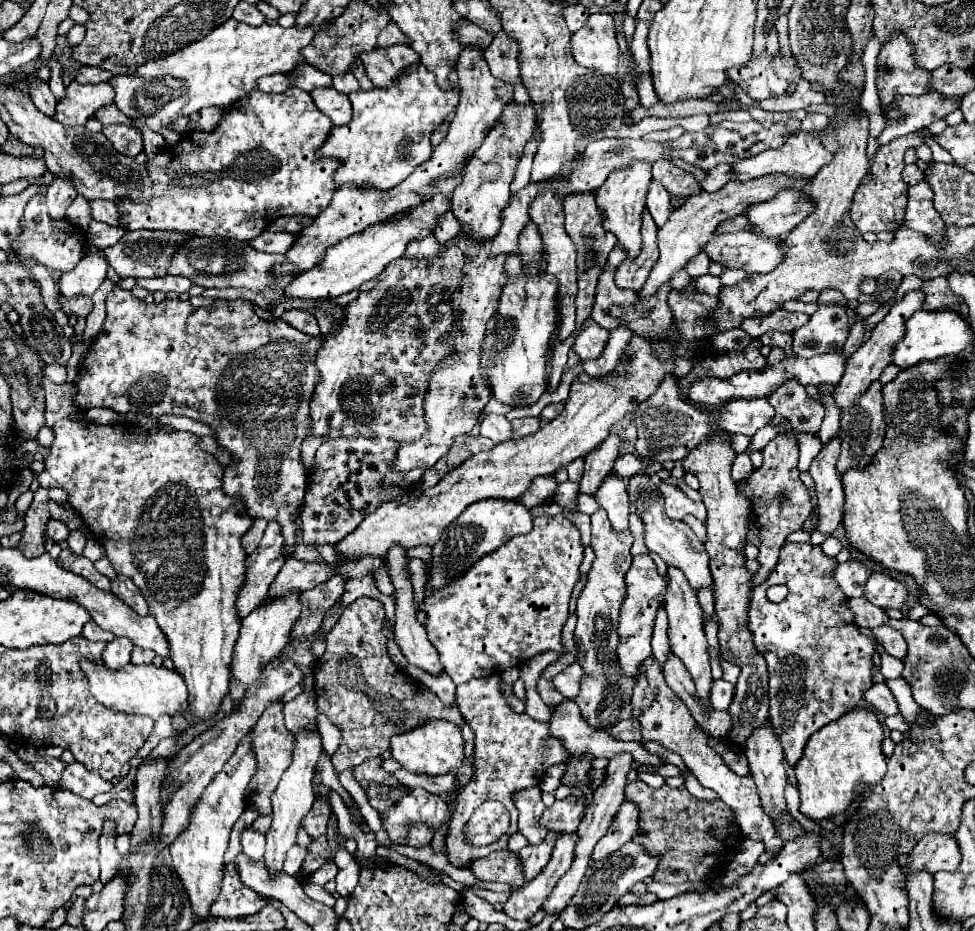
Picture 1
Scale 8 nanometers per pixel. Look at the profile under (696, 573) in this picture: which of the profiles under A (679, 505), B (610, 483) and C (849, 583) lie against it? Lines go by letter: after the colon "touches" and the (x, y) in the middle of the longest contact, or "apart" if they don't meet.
A: touches (664, 506)
B: touches (627, 490)
C: apart

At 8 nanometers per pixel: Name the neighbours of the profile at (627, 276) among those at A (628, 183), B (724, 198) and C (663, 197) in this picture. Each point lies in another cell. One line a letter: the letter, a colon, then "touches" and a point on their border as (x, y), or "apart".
A: touches (641, 236)
B: touches (655, 260)
C: touches (651, 217)

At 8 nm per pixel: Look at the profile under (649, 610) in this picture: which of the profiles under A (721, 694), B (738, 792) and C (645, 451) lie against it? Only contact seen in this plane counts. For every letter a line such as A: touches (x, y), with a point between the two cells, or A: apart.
A: apart
B: touches (642, 663)
C: apart

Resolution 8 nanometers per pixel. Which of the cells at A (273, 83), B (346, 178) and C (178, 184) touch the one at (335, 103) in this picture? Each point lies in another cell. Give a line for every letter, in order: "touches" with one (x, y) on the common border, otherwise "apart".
A: apart
B: touches (351, 113)
C: touches (320, 110)

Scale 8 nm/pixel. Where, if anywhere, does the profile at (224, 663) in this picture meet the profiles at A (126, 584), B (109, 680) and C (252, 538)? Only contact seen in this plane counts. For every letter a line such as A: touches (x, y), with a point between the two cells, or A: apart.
A: touches (137, 587)
B: touches (187, 693)
C: touches (243, 536)

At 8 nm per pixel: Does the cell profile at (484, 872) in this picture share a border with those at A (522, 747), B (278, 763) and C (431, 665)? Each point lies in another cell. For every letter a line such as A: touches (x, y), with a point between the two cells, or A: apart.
A: touches (487, 856)
B: apart
C: apart

